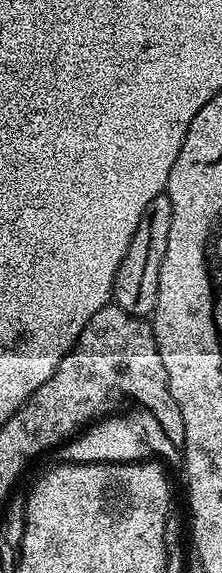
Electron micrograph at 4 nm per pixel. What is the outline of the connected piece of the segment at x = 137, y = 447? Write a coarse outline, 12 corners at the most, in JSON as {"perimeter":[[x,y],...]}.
{"perimeter":[[114,413],[55,450],[59,463],[133,463],[181,448],[153,418]]}

